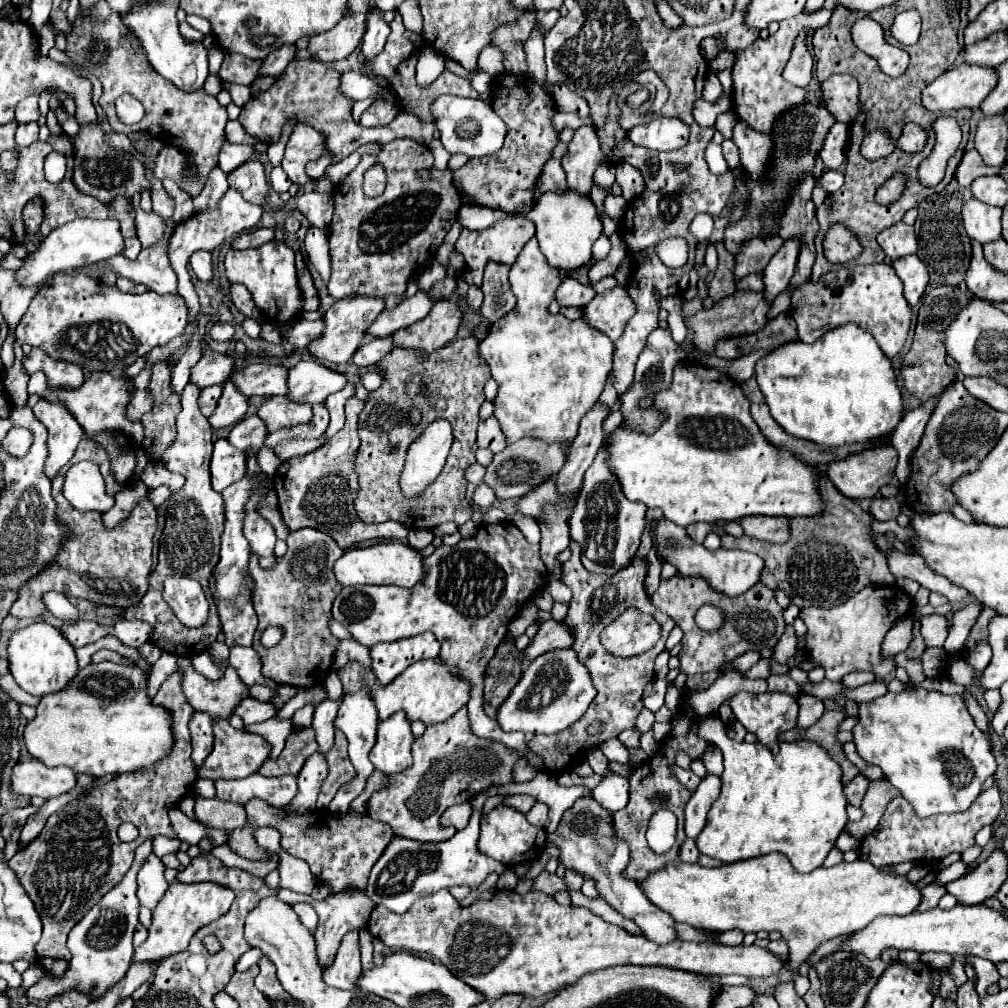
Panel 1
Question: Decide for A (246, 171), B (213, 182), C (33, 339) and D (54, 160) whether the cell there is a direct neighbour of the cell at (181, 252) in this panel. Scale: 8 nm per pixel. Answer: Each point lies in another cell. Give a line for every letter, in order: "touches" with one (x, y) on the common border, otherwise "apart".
A: touches (245, 198)
B: touches (213, 205)
C: touches (186, 307)
D: apart

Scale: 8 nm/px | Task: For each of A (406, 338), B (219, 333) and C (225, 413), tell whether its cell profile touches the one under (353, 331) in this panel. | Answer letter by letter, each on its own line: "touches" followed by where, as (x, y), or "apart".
A: apart
B: apart
C: apart

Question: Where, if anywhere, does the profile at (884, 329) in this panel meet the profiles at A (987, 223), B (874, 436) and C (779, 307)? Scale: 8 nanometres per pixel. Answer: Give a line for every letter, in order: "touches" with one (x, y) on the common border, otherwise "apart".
A: apart
B: touches (858, 326)
C: touches (790, 302)

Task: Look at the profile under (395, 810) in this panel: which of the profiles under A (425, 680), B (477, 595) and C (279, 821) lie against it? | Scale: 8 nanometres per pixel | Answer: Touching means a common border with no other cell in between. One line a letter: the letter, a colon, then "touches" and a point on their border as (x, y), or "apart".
A: touches (448, 717)
B: touches (487, 738)
C: touches (382, 822)

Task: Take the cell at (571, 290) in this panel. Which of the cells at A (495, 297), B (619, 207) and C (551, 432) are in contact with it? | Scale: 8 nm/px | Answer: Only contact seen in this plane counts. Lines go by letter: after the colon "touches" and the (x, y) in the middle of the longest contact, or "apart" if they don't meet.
A: apart
B: apart
C: touches (557, 285)

